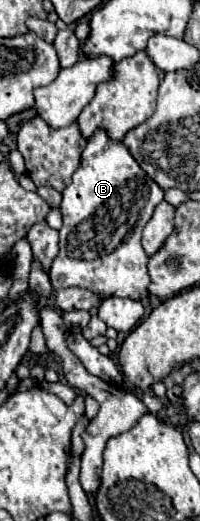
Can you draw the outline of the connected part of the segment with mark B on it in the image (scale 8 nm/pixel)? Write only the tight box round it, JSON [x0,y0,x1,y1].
[49,131,163,301]

